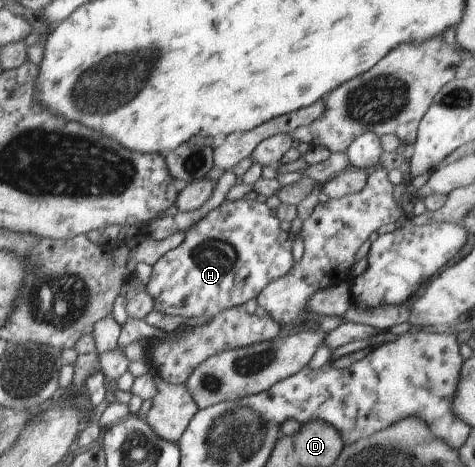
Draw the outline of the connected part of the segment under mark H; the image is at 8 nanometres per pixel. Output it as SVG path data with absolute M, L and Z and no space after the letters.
M244 198L237 201L225 200L221 205L212 209L196 224L193 224L187 229L185 239L181 245L178 245L174 250L169 250L163 257L159 258L159 261L156 261L152 265L152 273L149 282L145 286L145 291L153 298L154 309L161 311L161 313L193 319L193 317L203 317L203 315L215 316L219 312L229 308L243 307L249 299L257 299L259 293L261 293L269 283L283 277L283 275L294 266L293 255L291 254L293 242L290 240L290 235L279 227L280 222L277 216L271 215L271 211L266 203L262 203L256 199Z

